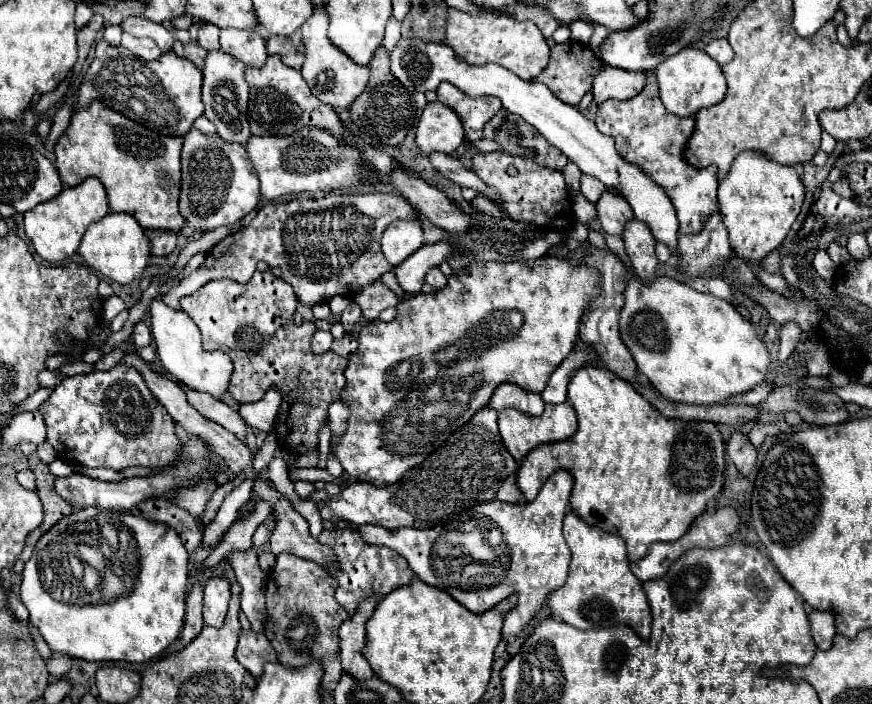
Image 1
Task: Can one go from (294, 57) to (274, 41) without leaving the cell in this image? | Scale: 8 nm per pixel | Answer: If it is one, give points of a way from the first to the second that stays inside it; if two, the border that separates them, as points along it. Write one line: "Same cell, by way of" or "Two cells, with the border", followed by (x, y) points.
Same cell, by way of (286, 49)

